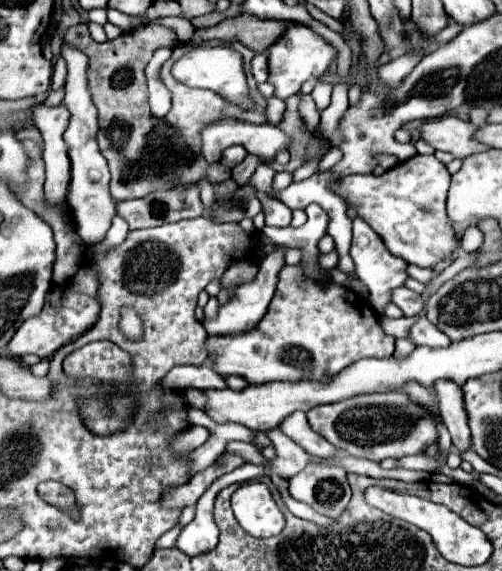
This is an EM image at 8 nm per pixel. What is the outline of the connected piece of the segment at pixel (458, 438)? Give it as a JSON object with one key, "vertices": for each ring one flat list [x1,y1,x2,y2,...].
{"vertices":[[448,380,436,382,434,390,438,392,440,416,446,428,450,430,454,452,462,456,464,452,470,450,470,428,468,428,468,418,464,410,464,394,458,386,454,386,454,382,448,382]]}

